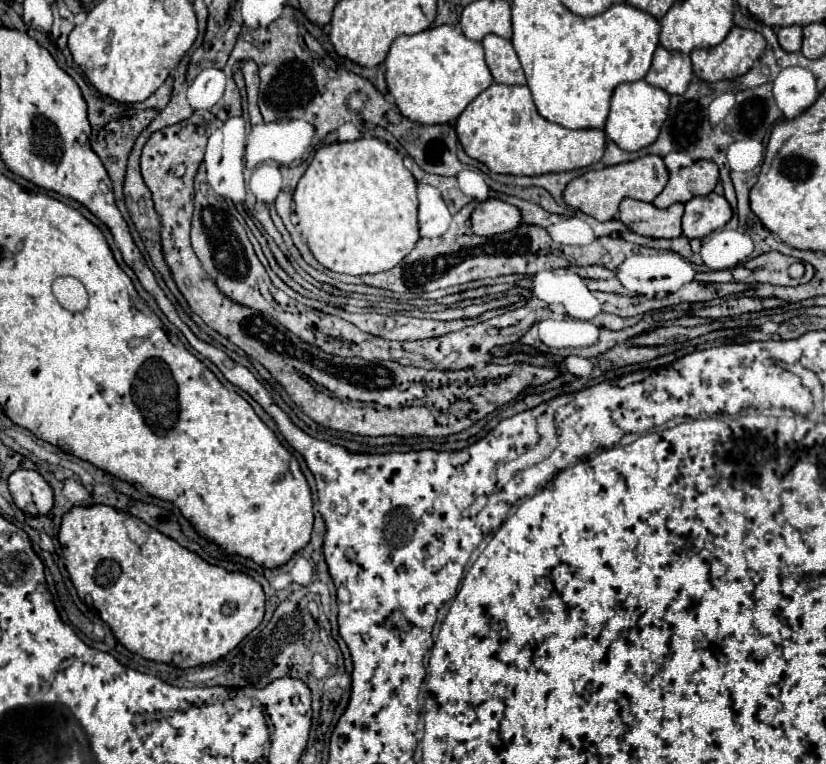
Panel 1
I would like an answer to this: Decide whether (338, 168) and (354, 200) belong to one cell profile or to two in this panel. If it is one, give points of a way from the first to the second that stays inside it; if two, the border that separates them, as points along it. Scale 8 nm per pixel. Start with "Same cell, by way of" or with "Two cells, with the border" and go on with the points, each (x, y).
Same cell, by way of (349, 183)

